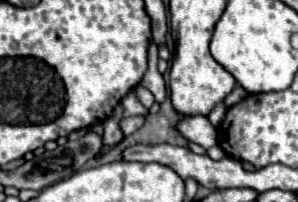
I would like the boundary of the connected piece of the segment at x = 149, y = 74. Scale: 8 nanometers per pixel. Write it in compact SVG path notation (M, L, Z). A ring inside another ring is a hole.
M153 42L149 46L149 70L145 72L145 76L141 80L141 86L151 90L151 94L155 96L155 100L159 104L165 100L165 80L157 70L157 48L155 48Z

